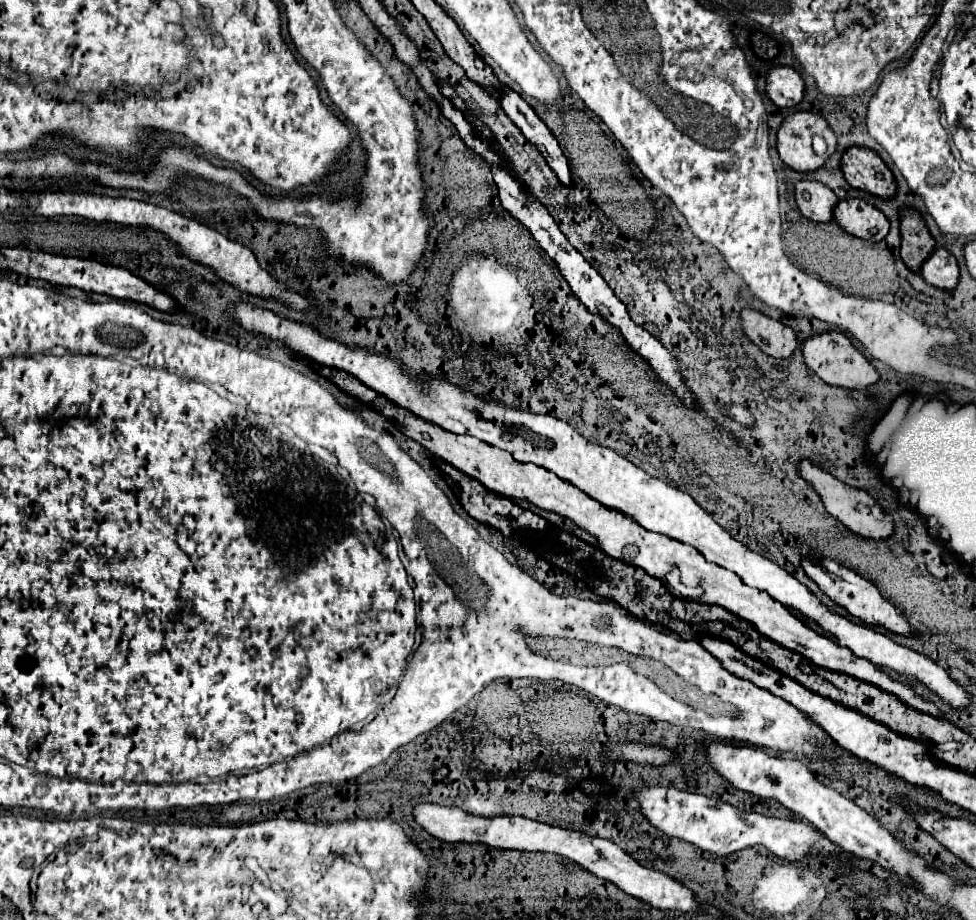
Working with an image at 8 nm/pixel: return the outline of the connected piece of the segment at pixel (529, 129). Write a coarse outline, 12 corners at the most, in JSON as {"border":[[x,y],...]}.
{"border":[[501,85],[497,103],[537,145],[563,185],[571,185],[565,155],[549,127],[511,87]]}

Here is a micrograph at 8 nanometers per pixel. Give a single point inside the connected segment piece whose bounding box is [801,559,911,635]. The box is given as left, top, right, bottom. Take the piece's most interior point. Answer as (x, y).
(860, 597)

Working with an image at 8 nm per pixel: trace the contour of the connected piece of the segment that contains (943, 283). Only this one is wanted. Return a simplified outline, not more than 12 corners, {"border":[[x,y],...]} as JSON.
{"border":[[943,247],[921,265],[919,273],[939,289],[953,289],[957,261]]}

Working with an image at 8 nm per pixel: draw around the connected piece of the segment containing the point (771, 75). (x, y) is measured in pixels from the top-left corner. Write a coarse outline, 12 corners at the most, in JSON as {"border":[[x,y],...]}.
{"border":[[793,67],[767,71],[765,93],[777,107],[803,99],[803,79]]}

